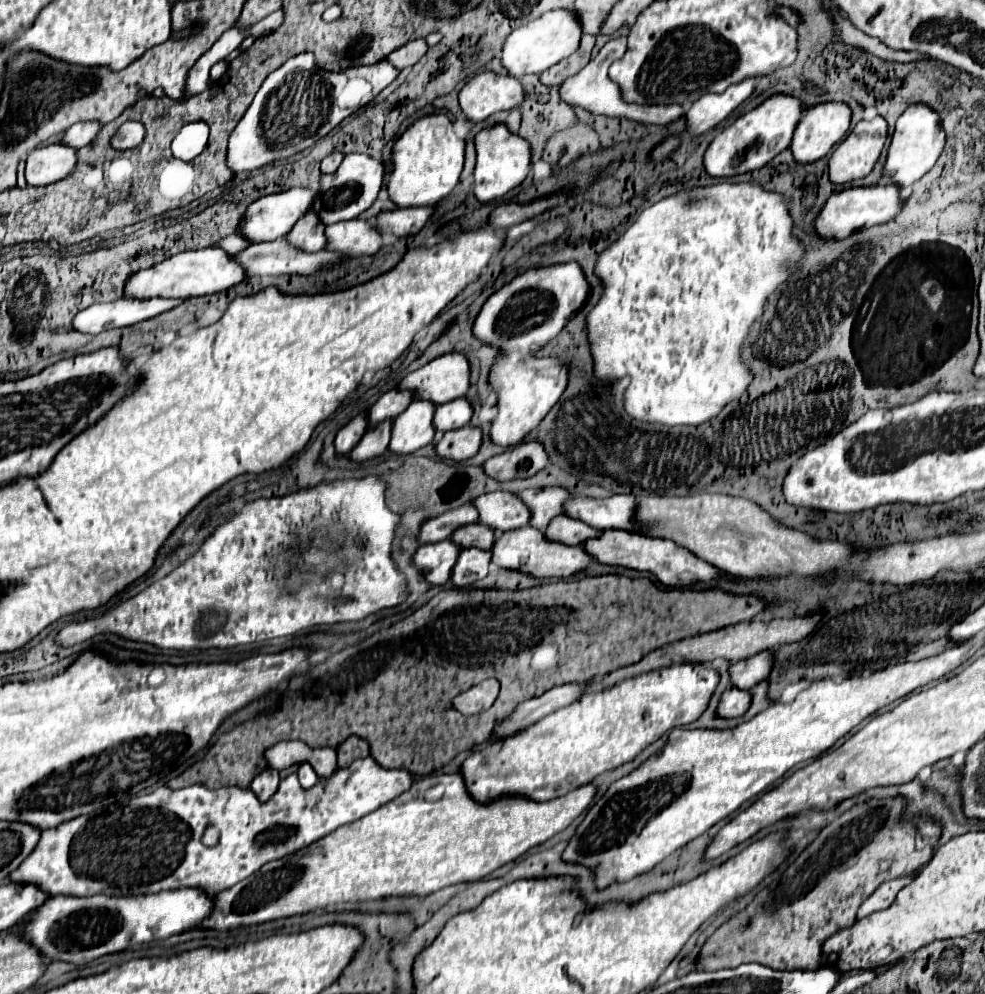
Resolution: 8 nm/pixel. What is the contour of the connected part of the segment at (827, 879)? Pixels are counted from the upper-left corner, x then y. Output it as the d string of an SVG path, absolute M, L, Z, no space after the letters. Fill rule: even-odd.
M872 799L864 805L856 805L830 825L784 869L784 873L770 885L762 887L750 905L722 923L702 945L698 953L698 967L704 971L718 971L726 967L738 967L740 963L762 963L776 971L794 969L818 969L824 963L822 943L840 929L854 925L858 907L884 883L912 873L930 861L932 849L940 839L940 825L928 817L898 821L904 809L904 799Z

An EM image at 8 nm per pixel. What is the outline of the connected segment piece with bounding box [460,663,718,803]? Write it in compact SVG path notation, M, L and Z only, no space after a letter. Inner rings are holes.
M684 663L624 679L610 689L588 691L570 707L554 711L514 737L476 749L460 765L460 775L466 779L470 795L480 803L490 803L498 795L522 795L542 803L562 797L592 783L600 773L632 761L644 747L674 727L694 723L706 709L716 685L718 673L712 667Z

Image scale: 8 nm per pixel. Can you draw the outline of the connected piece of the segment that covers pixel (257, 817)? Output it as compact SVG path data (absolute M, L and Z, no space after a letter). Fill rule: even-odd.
M366 757L356 759L346 769L338 769L330 779L318 777L318 783L308 791L300 787L296 775L290 775L280 781L278 793L268 803L260 803L252 791L240 787L208 789L204 785L192 785L178 791L158 787L150 795L134 797L118 807L98 809L90 815L80 815L54 829L42 831L34 851L10 873L8 879L20 885L36 885L48 895L146 895L166 889L196 887L212 897L218 891L230 889L234 883L250 877L268 861L300 851L302 847L308 847L310 843L332 833L340 825L352 823L366 813L390 803L410 785L412 775L406 769L384 769L378 767L372 757ZM208 825L216 825L218 831L218 841L214 847L206 847L200 841Z

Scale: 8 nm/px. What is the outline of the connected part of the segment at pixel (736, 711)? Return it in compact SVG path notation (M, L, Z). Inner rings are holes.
M732 687L722 693L716 715L722 719L734 719L734 717L744 715L748 711L748 707L750 707L750 693Z

